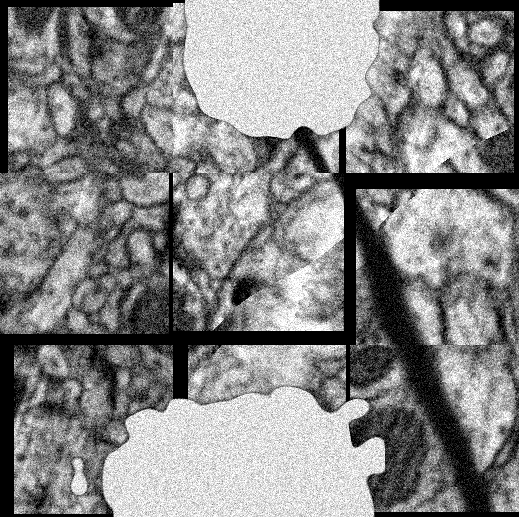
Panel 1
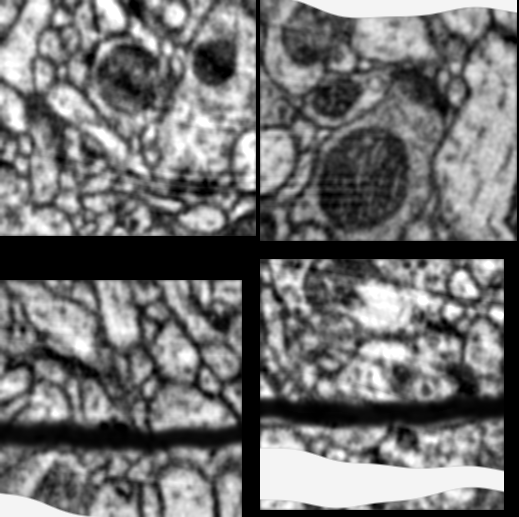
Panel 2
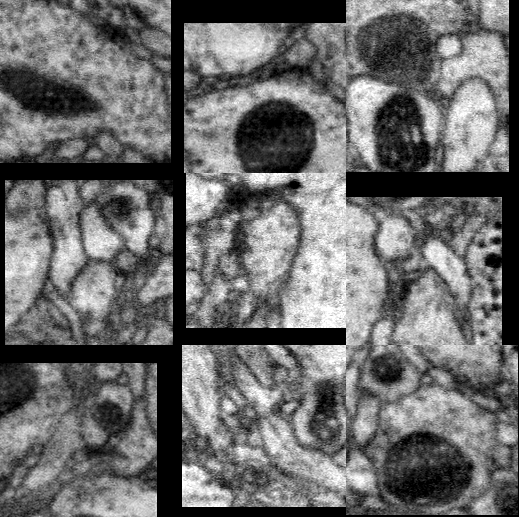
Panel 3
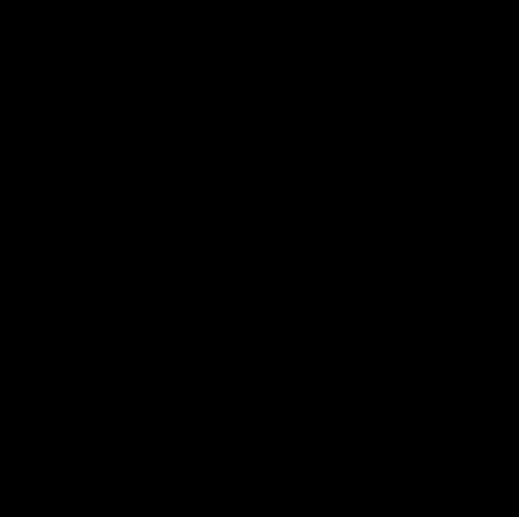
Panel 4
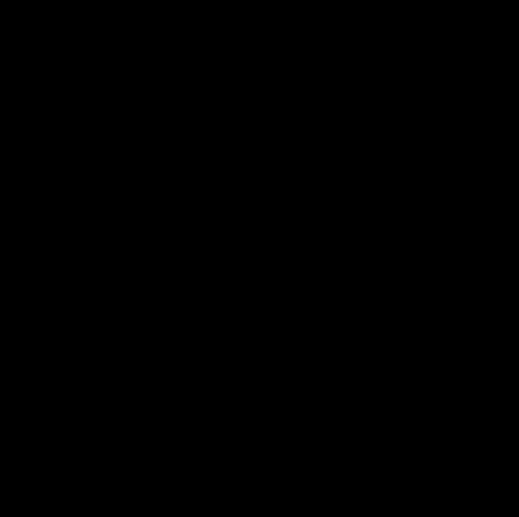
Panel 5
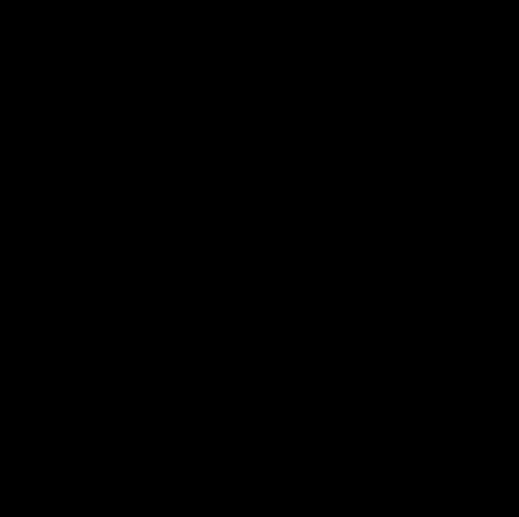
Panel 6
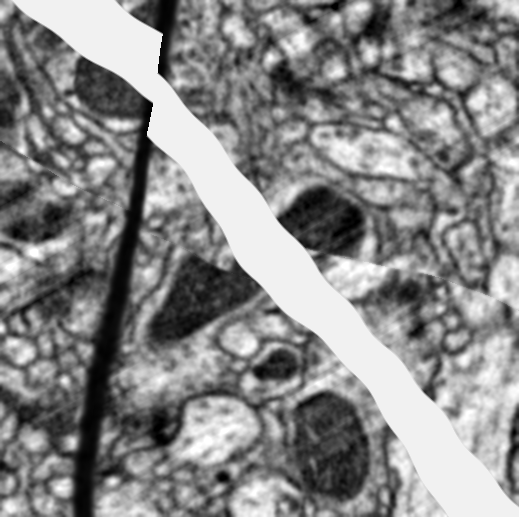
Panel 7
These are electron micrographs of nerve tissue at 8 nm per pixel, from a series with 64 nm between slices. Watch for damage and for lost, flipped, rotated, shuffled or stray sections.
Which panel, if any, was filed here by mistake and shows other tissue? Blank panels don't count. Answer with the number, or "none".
3

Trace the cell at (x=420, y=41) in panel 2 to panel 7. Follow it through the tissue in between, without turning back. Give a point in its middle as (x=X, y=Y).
(x=351, y=270)

